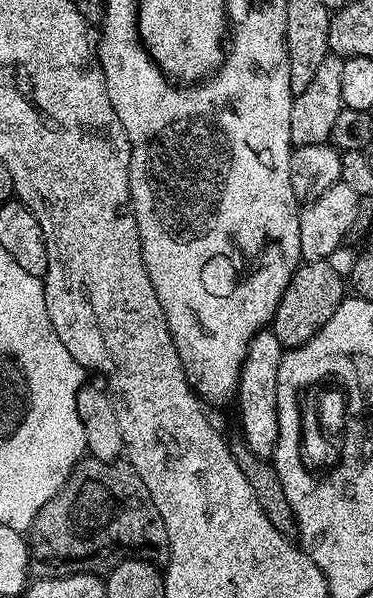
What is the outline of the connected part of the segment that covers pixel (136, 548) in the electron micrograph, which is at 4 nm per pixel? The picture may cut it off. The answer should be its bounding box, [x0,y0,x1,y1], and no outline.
[31,457,169,573]

